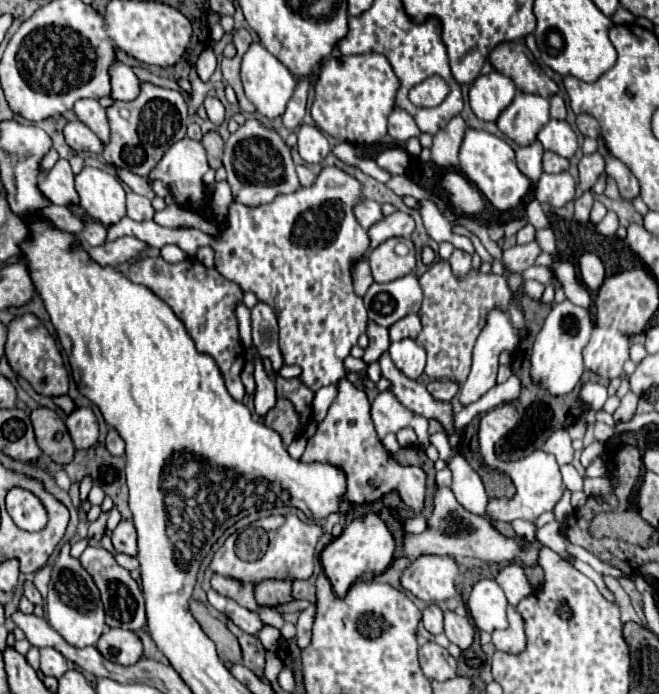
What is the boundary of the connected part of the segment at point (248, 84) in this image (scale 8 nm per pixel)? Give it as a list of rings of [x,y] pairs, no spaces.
[[[253,42],[251,48],[247,50],[247,54],[243,56],[241,80],[243,80],[247,98],[255,104],[257,112],[265,118],[279,118],[285,112],[287,102],[291,100],[293,90],[295,90],[295,78],[291,76],[291,72],[271,52],[267,52],[265,46],[261,46],[257,42]]]

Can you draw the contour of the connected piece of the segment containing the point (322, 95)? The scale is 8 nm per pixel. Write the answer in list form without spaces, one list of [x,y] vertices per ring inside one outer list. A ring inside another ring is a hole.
[[[359,54],[337,56],[325,60],[319,72],[319,80],[313,86],[315,98],[311,104],[311,116],[315,124],[329,136],[351,144],[375,144],[387,134],[387,118],[395,108],[395,94],[399,90],[399,78],[395,76],[389,60],[383,54]]]

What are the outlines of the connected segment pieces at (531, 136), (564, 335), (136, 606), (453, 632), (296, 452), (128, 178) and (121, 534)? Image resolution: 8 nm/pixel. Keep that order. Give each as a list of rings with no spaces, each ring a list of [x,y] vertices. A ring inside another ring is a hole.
[[[517,92],[515,100],[497,118],[499,130],[519,146],[531,146],[547,122],[549,100],[525,92]]]
[[[565,300],[561,304],[555,304],[549,316],[545,318],[545,324],[541,332],[537,334],[533,348],[531,348],[531,380],[533,384],[543,386],[553,396],[565,396],[569,394],[581,380],[581,374],[585,372],[583,364],[583,348],[587,346],[587,340],[591,336],[593,322],[587,310],[575,306],[573,302]]]
[[[87,546],[85,552],[79,556],[81,566],[93,576],[99,592],[101,592],[101,602],[105,606],[105,622],[113,628],[125,628],[125,630],[141,630],[147,624],[145,618],[145,600],[143,600],[143,592],[139,588],[139,584],[131,578],[129,570],[119,568],[119,564],[115,564],[115,558],[111,552],[107,552],[101,546]]]
[[[445,612],[445,636],[457,644],[461,650],[467,650],[473,642],[473,626],[467,618],[457,616],[455,612]]]
[[[297,436],[297,438],[287,446],[289,456],[291,456],[291,458],[295,458],[295,460],[299,460],[299,458],[301,458],[301,454],[303,454],[303,450],[305,450],[305,444],[307,444],[307,440],[305,440],[303,436]]]
[[[119,170],[119,178],[137,194],[147,196],[147,198],[155,198],[155,192],[151,188],[151,180],[149,178],[141,178],[129,170]]]
[[[121,520],[113,530],[113,546],[117,552],[125,552],[129,556],[137,556],[137,534],[131,520]]]

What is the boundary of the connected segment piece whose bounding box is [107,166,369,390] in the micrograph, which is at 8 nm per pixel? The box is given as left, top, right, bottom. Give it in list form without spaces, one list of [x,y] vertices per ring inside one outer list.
[[[327,166],[321,170],[311,188],[299,188],[295,194],[281,194],[271,204],[249,208],[233,202],[229,206],[229,228],[223,230],[219,240],[195,228],[168,229],[153,220],[121,220],[117,226],[109,228],[107,238],[115,240],[121,236],[135,236],[153,248],[177,244],[189,258],[193,258],[201,246],[213,246],[217,272],[235,282],[241,290],[253,292],[259,302],[265,302],[275,310],[279,320],[279,346],[285,364],[301,366],[301,382],[305,382],[311,390],[319,390],[323,386],[337,384],[337,380],[347,374],[343,360],[367,328],[367,310],[363,300],[353,292],[351,280],[351,266],[359,256],[365,256],[369,244],[367,232],[353,216],[353,206],[359,202],[359,188],[361,184],[355,178],[337,166]]]

